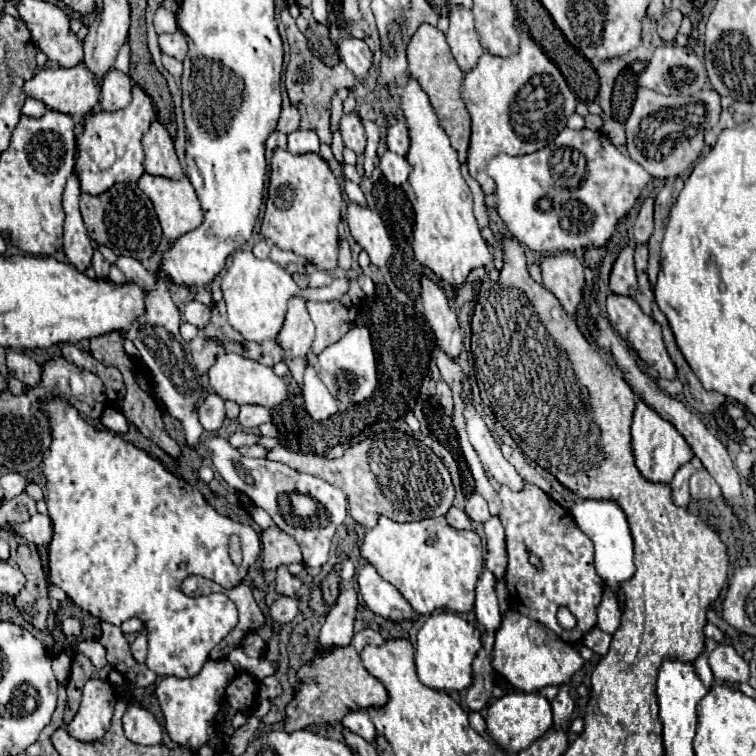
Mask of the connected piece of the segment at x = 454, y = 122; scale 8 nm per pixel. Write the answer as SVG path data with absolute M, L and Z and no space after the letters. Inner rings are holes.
M422 24L412 36L408 44L408 72L420 80L422 88L430 96L430 102L440 120L440 126L446 130L452 146L458 150L460 162L466 162L468 146L470 146L470 114L466 112L466 106L460 98L460 86L464 80L464 72L454 60L450 46L446 42L446 36L436 26Z

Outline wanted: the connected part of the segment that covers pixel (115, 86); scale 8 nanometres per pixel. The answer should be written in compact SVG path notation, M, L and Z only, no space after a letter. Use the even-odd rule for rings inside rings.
M110 70L108 76L102 80L102 94L100 94L100 106L104 112L116 112L130 104L132 100L132 80L130 76Z

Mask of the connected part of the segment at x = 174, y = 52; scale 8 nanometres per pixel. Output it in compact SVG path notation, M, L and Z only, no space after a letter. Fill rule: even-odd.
M176 30L174 34L160 34L160 48L164 54L174 56L176 60L184 60L186 52L188 52L188 42L186 42L186 34L182 30Z

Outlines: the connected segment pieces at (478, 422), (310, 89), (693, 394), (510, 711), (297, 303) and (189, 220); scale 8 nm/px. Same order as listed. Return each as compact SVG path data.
M462 376L462 394L464 394L464 420L466 420L466 432L470 438L470 444L478 452L484 470L502 486L508 486L514 492L520 492L524 488L522 476L516 472L516 468L502 456L500 446L492 438L492 432L484 424L480 412L474 406L472 388L468 382L468 376Z
M288 10L282 12L282 22L286 28L286 40L290 44L290 62L284 72L284 84L286 92L290 96L290 102L296 108L302 108L310 120L310 130L314 130L324 144L332 144L332 132L330 132L330 98L340 90L340 88L354 88L356 86L356 76L346 68L346 64L338 64L336 68L326 66L322 60L318 60L304 38L304 34L296 28L294 18L288 14Z
M656 304L652 306L652 318L662 326L664 344L666 344L666 348L668 348L668 354L670 354L672 362L674 362L676 368L678 368L678 378L680 378L682 384L684 384L684 398L686 398L686 402L688 402L694 410L704 412L704 414L718 410L718 408L724 404L726 398L724 398L720 392L708 392L708 390L702 388L700 380L696 378L696 374L692 372L692 368L688 366L688 362L686 362L684 356L680 354L680 350L678 350L678 346L676 346L676 340L674 340L674 334L672 334L672 330L670 330L670 326L668 326L666 316L658 310Z
M524 692L504 694L494 704L490 704L486 724L488 724L488 734L502 750L520 752L528 748L534 740L538 740L552 726L550 702L540 694L524 694Z
M292 298L286 314L286 322L278 334L278 344L284 350L284 360L306 358L314 340L314 324L306 312L304 298Z
M144 172L138 180L138 188L142 188L142 192L146 192L146 196L150 196L154 210L158 214L160 226L170 242L174 242L178 236L190 232L202 224L200 202L198 202L198 196L194 192L194 186L190 184L190 180L186 176L182 180L170 180L164 176L150 176Z

